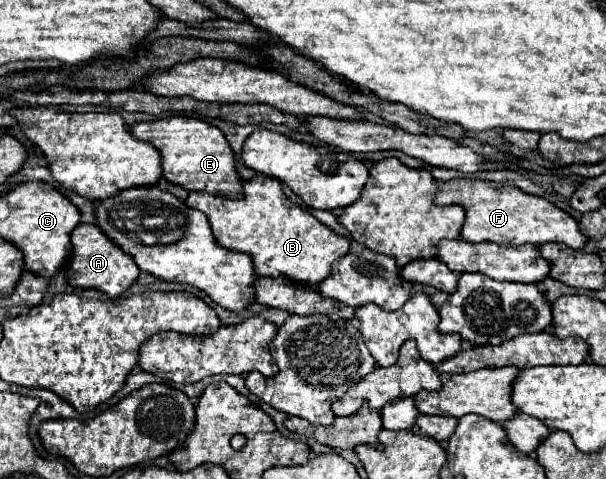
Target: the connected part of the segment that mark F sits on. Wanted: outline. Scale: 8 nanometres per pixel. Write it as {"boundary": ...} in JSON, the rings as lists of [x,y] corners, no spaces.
{"boundary":[[[453,179],[447,183],[439,183],[435,203],[465,207],[467,217],[461,229],[461,239],[471,243],[493,241],[505,247],[517,247],[521,243],[545,245],[555,241],[565,243],[571,249],[583,249],[587,243],[587,237],[577,229],[577,221],[567,211],[555,207],[543,197],[525,193],[515,185],[495,185],[481,179]]]}

